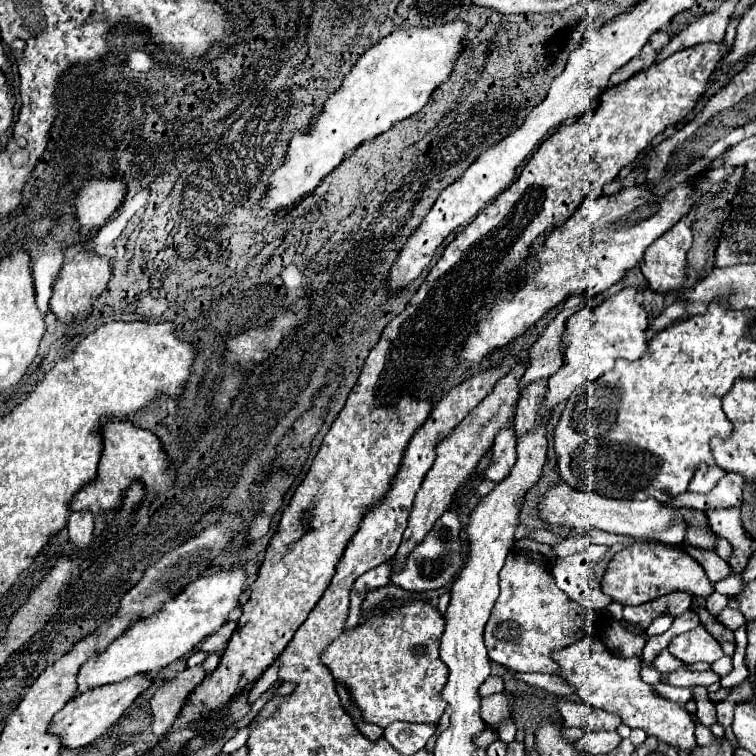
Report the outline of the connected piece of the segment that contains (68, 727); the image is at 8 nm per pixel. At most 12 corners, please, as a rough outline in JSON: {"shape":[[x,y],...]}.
{"shape":[[150,675],[80,693],[54,715],[50,733],[84,747],[122,717]]}

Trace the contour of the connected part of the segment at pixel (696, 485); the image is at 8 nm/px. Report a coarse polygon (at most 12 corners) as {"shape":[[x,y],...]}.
{"shape":[[702,465],[688,491],[710,493],[724,475],[720,467]]}

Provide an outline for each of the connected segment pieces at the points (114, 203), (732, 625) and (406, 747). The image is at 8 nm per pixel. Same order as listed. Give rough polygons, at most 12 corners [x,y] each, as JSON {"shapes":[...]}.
{"shapes":[[[122,179],[86,181],[74,199],[80,233],[102,227],[126,195]],[[730,607],[718,615],[718,621],[732,631],[746,623],[738,609]],[[394,721],[384,737],[400,753],[414,755],[436,725]]]}

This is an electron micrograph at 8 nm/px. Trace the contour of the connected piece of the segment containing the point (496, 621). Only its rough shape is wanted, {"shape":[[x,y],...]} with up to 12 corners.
{"shape":[[512,549],[484,631],[488,657],[556,675],[592,635],[548,563]]}

